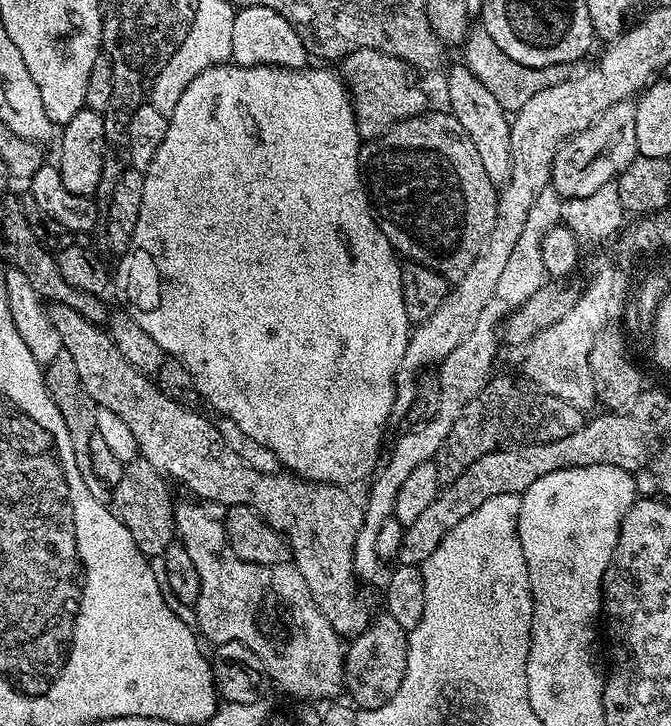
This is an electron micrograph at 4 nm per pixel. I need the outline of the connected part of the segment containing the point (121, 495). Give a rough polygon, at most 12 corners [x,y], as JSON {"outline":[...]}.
{"outline":[[124,465],[110,507],[146,557],[174,543],[169,481]]}

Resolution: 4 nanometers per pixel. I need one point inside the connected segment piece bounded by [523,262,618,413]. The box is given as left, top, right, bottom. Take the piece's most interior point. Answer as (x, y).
(558, 360)

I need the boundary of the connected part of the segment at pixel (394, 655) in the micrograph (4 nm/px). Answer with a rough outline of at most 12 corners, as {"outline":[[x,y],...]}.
{"outline":[[386,614],[344,653],[346,696],[386,706],[406,674],[408,632]]}

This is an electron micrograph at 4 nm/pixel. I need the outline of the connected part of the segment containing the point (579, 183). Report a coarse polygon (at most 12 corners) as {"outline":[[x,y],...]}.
{"outline":[[636,105],[610,106],[554,154],[550,186],[589,196],[637,158]]}

